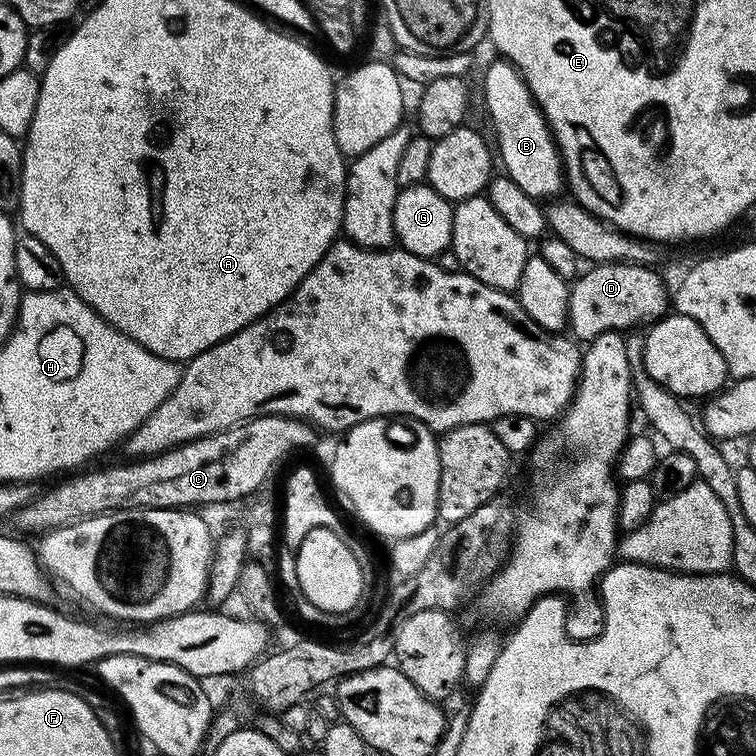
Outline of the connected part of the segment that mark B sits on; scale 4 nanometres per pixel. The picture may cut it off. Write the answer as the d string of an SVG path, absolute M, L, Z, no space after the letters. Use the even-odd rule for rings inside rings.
M496 58L484 72L484 108L496 135L494 148L498 160L504 163L503 171L526 194L537 198L556 198L565 191L566 177L560 149L552 136L544 112L530 94L522 74L509 60ZM500 151L500 152L499 152ZM561 191L561 192L560 192Z

